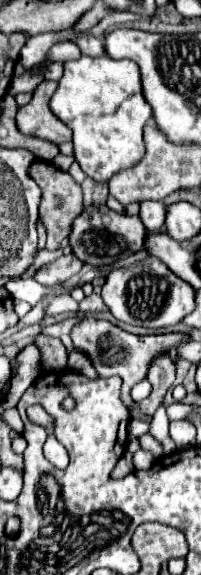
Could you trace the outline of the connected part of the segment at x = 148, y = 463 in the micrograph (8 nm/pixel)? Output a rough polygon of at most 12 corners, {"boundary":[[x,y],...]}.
{"boundary":[[146,450],[132,456],[136,470],[152,468],[154,456]]}

